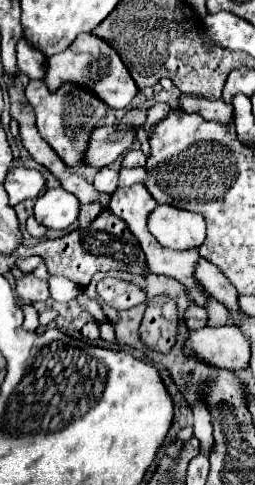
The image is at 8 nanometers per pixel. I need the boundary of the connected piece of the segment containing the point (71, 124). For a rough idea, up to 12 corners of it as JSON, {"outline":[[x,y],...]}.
{"outline":[[71,82],[25,94],[39,134],[71,170],[109,108]]}

